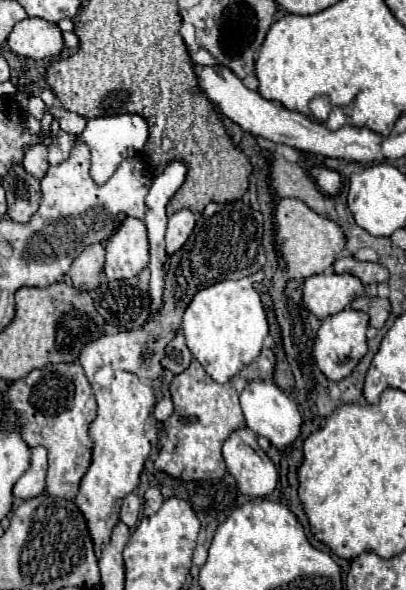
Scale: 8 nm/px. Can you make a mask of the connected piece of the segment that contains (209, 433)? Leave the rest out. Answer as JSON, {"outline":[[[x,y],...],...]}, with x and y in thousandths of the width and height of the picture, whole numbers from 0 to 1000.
{"outline":[[[650,583],[640,603],[596,624],[571,644],[537,651],[527,647],[502,624],[473,610],[468,620],[424,641],[419,647],[419,671],[429,685],[424,705],[399,715],[394,732],[394,769],[379,783],[379,793],[409,800],[438,814],[473,817],[473,814],[537,814],[552,807],[552,780],[542,769],[547,749],[576,725],[601,719],[601,705],[586,685],[586,671],[596,658],[626,641],[660,641],[670,637],[675,624],[675,597],[665,586]]]}

